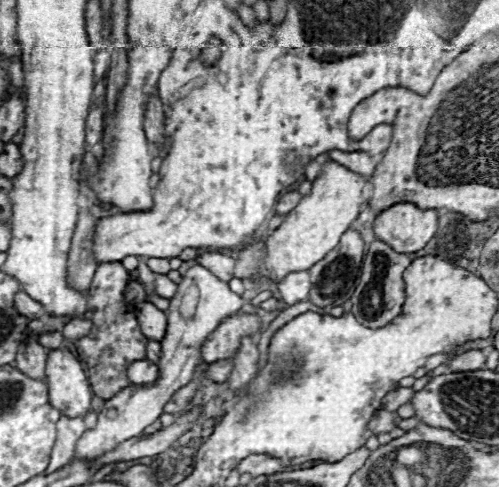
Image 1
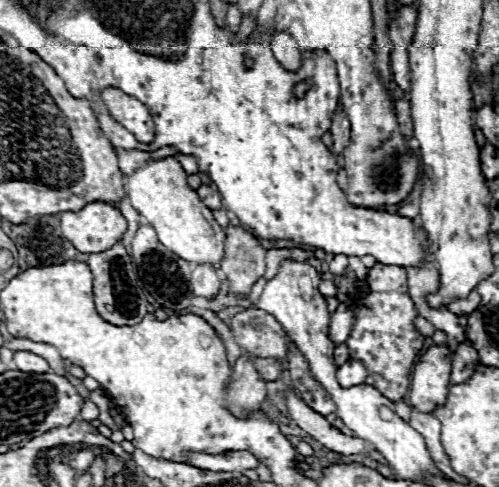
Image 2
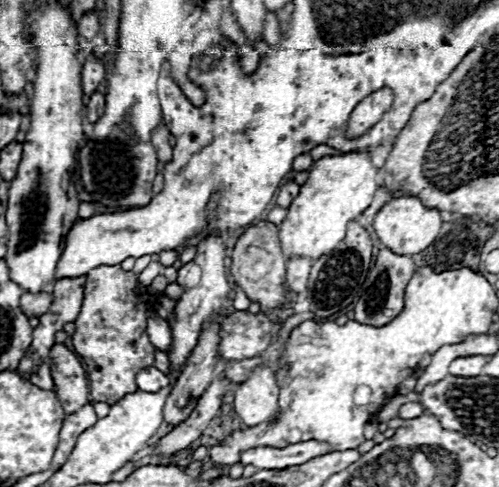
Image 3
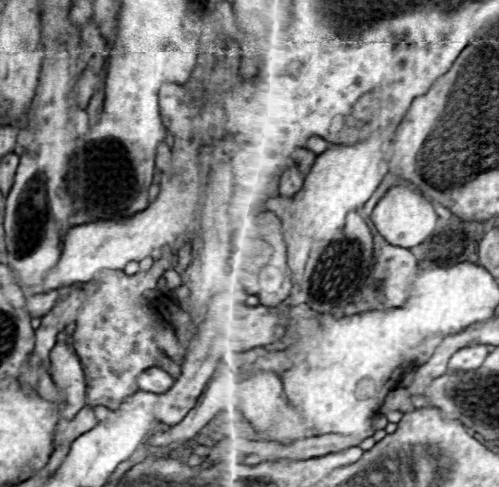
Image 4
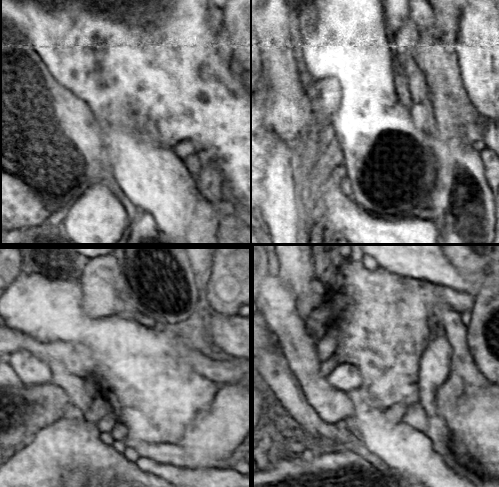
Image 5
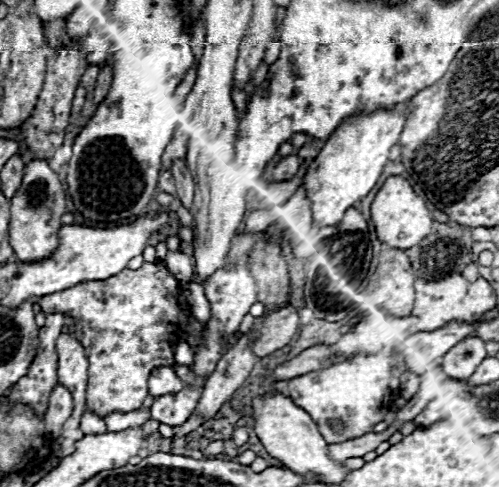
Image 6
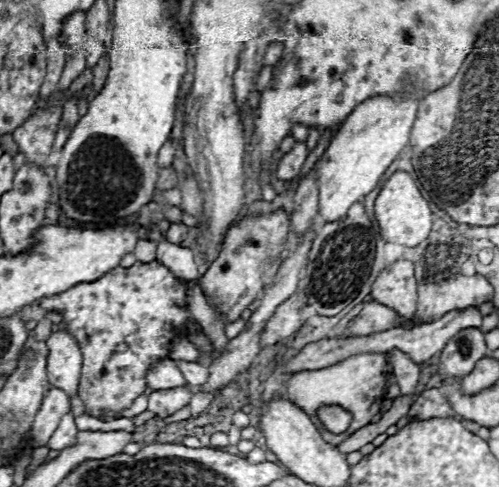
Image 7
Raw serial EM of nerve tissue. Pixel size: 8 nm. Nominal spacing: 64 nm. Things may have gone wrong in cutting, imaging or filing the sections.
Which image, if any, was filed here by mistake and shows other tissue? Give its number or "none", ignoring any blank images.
none

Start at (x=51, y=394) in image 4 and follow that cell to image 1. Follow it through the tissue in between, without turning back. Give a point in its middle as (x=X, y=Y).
(x=32, y=358)

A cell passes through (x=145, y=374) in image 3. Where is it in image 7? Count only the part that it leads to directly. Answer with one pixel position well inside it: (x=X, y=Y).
(x=163, y=375)

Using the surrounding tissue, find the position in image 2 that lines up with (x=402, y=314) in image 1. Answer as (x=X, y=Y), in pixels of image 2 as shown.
(x=96, y=314)

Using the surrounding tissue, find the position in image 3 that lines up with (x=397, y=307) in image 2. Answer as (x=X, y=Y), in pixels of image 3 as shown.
(x=97, y=310)

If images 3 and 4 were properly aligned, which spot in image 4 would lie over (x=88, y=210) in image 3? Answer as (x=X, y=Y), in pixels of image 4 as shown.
(x=86, y=216)

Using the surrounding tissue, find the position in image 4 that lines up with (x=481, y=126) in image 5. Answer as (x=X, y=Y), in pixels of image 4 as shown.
(x=18, y=132)

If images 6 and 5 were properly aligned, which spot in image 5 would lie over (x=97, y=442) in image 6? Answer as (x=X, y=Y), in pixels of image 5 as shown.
(x=408, y=440)

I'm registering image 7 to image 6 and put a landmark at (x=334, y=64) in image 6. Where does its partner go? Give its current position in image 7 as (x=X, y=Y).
(x=342, y=60)

